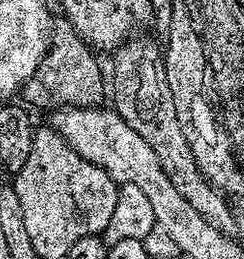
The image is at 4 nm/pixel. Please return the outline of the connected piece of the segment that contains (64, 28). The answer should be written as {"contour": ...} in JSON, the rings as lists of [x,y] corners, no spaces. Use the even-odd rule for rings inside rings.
{"contour":[[[64,17],[58,18],[52,24],[51,38],[49,41],[49,53],[45,61],[38,69],[36,75],[32,75],[21,88],[20,98],[25,98],[26,104],[34,103],[37,107],[49,107],[48,109],[60,109],[63,107],[96,107],[102,102],[101,98],[107,95],[107,79],[101,76],[101,67],[97,64],[98,56],[94,53],[89,44],[82,41],[75,33],[75,29]]]}

